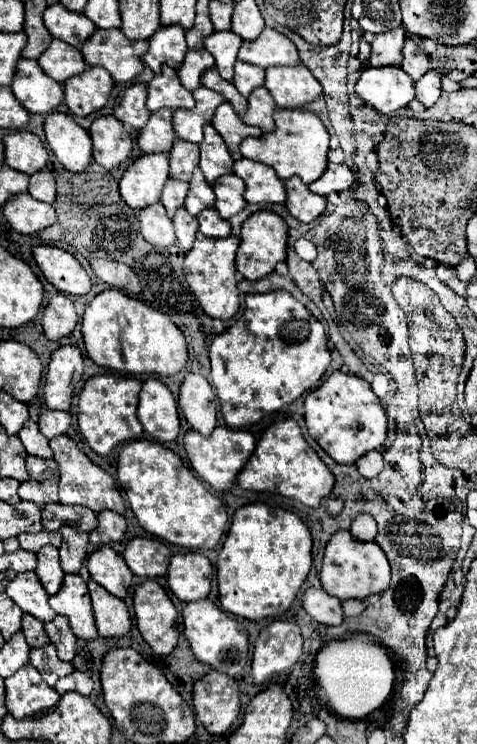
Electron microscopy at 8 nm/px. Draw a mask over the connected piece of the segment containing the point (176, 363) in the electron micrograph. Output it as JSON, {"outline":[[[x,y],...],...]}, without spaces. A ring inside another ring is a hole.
{"outline":[[[107,289],[87,305],[81,321],[81,333],[89,359],[105,369],[175,375],[187,361],[187,341],[179,327],[173,325],[167,315],[121,293],[119,289]]]}

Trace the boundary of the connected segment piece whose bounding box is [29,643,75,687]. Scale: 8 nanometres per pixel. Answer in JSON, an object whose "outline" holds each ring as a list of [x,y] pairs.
{"outline":[[[51,643],[45,645],[45,647],[35,647],[35,649],[31,649],[29,663],[41,673],[43,681],[45,681],[47,685],[51,685],[51,687],[55,687],[57,679],[61,679],[61,677],[69,675],[71,671],[75,671],[71,663],[65,663],[65,661],[61,661],[61,659],[57,657],[57,651],[55,651],[55,647],[53,647]]]}

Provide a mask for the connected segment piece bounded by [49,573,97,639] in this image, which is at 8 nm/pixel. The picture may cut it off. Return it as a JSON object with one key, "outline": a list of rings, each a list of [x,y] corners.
{"outline":[[[77,573],[65,575],[59,595],[51,595],[49,605],[59,615],[69,617],[71,629],[79,639],[95,639],[97,637],[87,583],[83,581],[81,575],[77,575]]]}

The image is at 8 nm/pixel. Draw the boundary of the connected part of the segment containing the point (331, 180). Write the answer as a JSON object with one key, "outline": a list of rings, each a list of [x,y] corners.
{"outline":[[[329,163],[325,175],[321,179],[317,179],[315,183],[309,185],[309,189],[317,195],[329,195],[329,193],[341,193],[341,191],[347,191],[355,181],[355,175],[353,171],[341,163],[341,165],[335,165],[335,163]]]}

